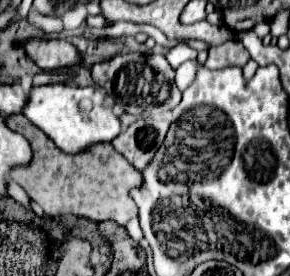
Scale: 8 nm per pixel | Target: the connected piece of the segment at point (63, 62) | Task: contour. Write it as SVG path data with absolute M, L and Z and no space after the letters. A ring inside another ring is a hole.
M30 38L24 44L26 56L34 60L42 70L52 72L58 68L70 68L80 64L78 50L66 40L46 40L46 38Z

